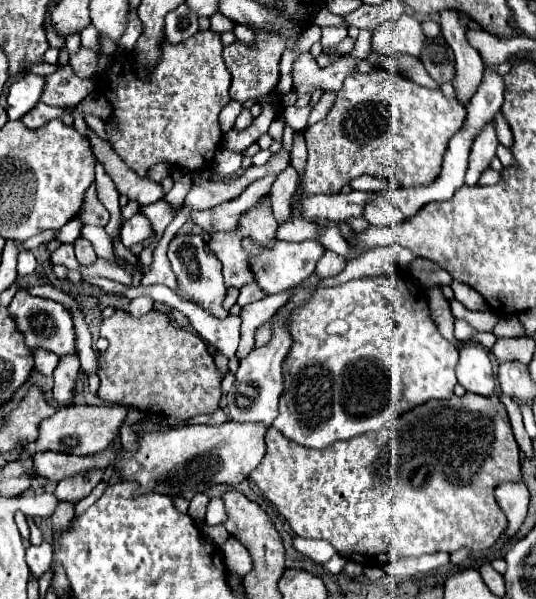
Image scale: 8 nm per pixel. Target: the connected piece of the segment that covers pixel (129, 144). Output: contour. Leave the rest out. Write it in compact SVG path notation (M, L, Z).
M198 31L186 41L178 45L170 45L162 39L162 61L154 65L154 73L150 73L150 81L142 81L142 77L134 77L134 69L130 69L130 57L116 57L106 73L96 75L96 89L108 99L112 105L112 113L106 121L106 135L112 149L126 161L130 169L134 169L140 177L146 177L148 171L156 163L170 163L190 173L202 173L212 167L214 153L222 147L222 131L218 113L224 105L230 103L230 73L222 59L222 41L220 33L214 31Z

